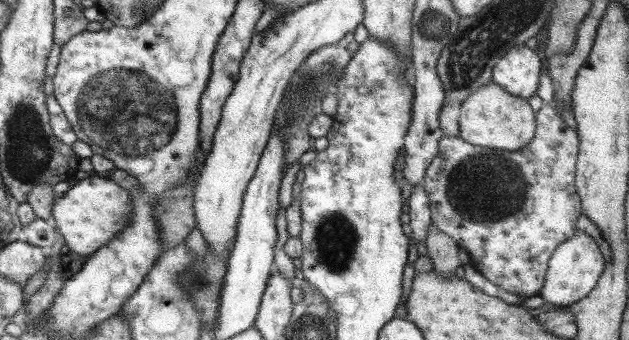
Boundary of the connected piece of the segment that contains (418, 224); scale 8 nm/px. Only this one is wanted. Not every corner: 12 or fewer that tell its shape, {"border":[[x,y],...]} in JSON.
{"border":[[418,183],[407,205],[413,249],[423,244],[430,225],[428,201]]}

